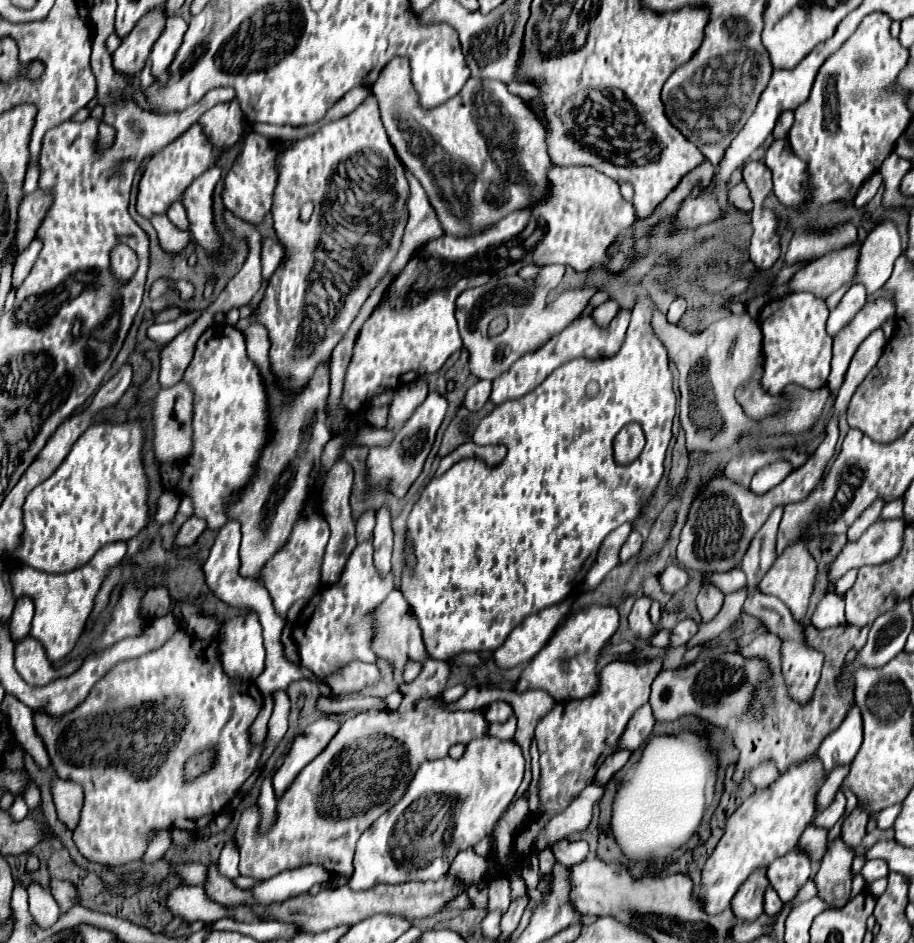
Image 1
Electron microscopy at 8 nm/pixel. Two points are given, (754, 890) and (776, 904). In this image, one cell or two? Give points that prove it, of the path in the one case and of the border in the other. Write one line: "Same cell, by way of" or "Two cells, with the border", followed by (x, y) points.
Two cells, with the border (764, 913), (764, 892), (768, 889), (768, 886), (770, 885)

